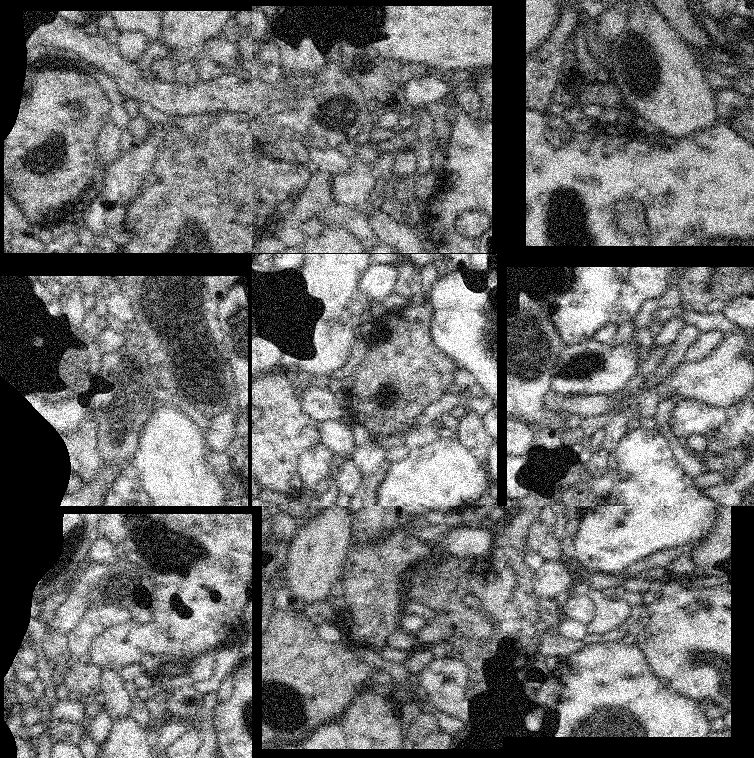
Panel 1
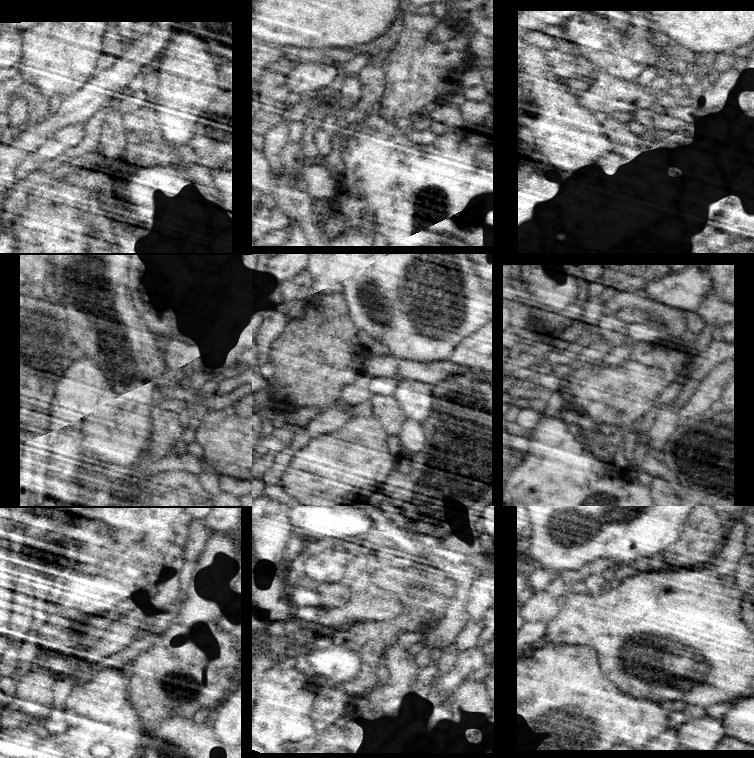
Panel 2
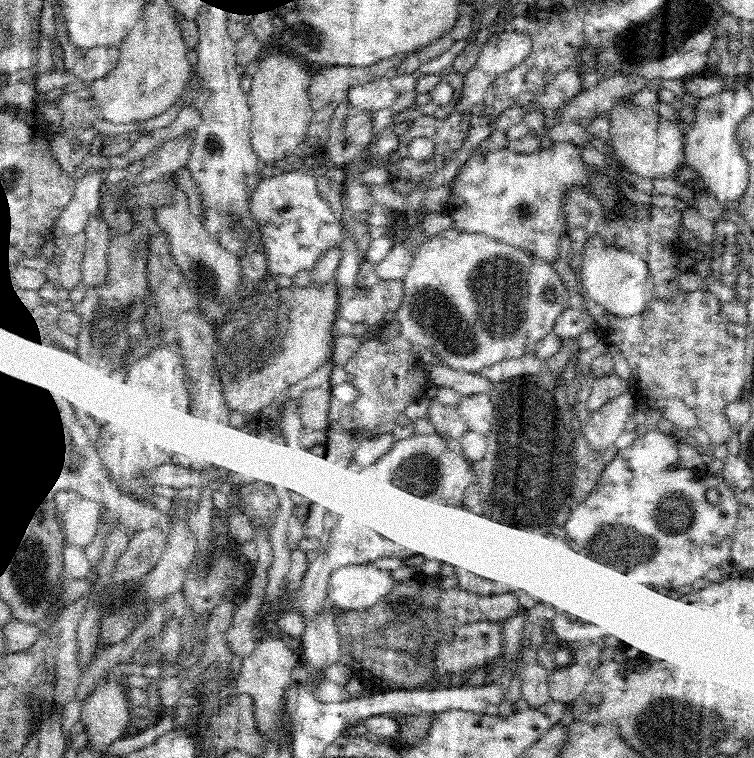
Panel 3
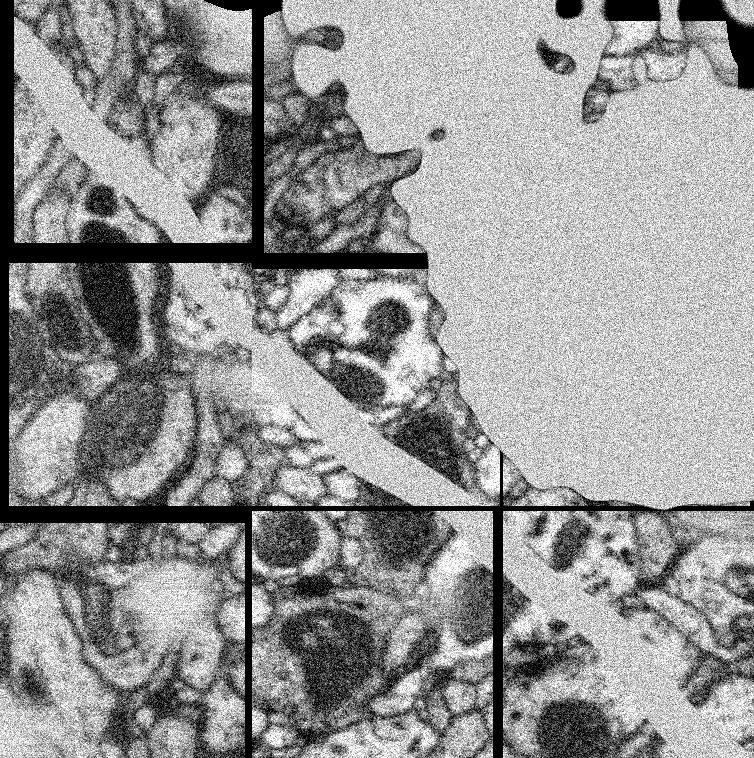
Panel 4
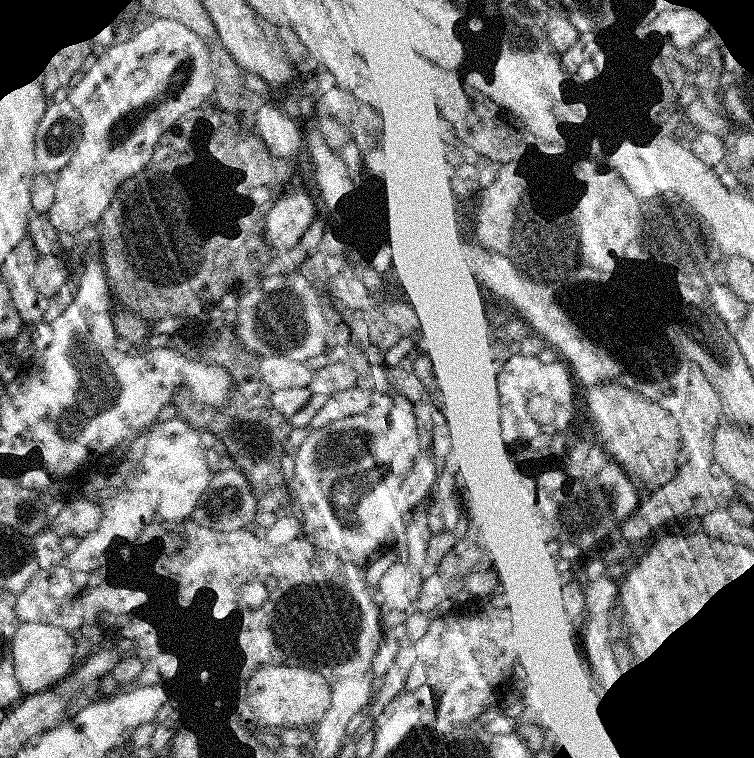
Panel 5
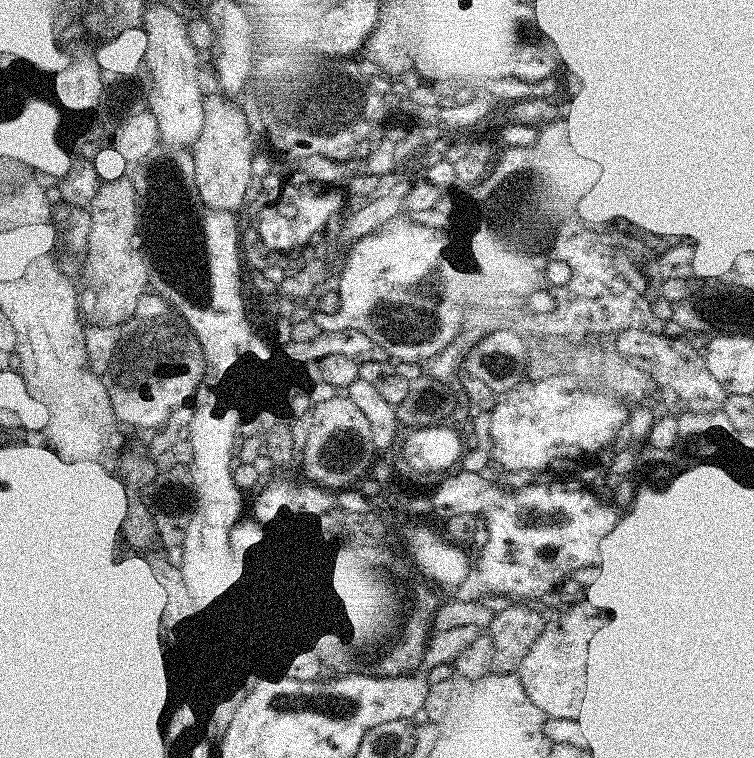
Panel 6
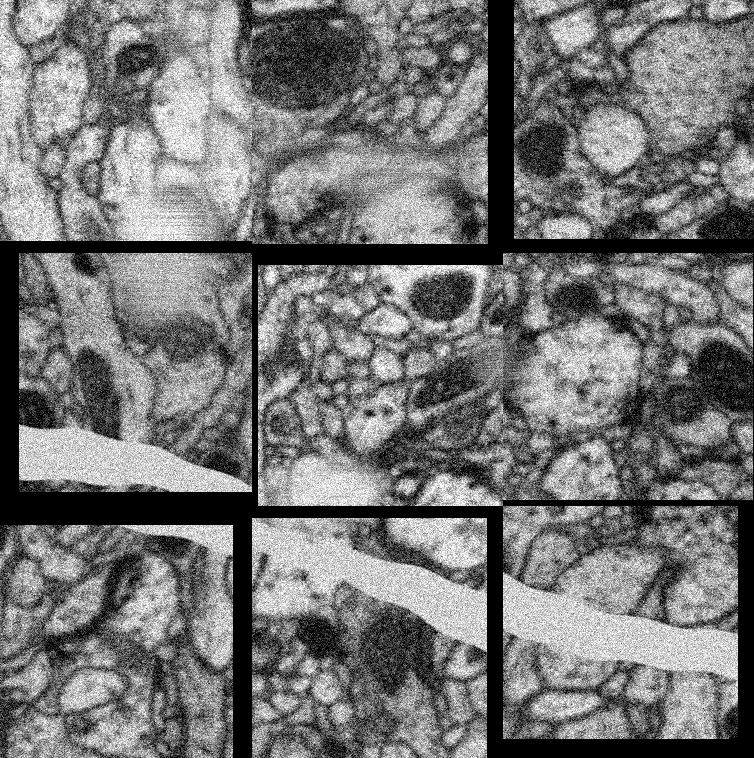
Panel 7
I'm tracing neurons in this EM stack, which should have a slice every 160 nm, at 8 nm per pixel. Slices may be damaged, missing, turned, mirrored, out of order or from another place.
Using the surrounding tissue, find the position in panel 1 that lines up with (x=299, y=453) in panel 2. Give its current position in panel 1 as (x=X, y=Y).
(x=377, y=471)

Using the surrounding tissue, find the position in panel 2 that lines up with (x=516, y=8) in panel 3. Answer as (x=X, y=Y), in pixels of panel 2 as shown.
(x=431, y=4)

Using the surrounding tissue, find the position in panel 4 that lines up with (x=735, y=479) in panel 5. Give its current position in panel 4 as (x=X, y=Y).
(x=133, y=75)

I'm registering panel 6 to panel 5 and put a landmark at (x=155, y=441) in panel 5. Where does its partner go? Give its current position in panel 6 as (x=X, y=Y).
(x=522, y=452)

